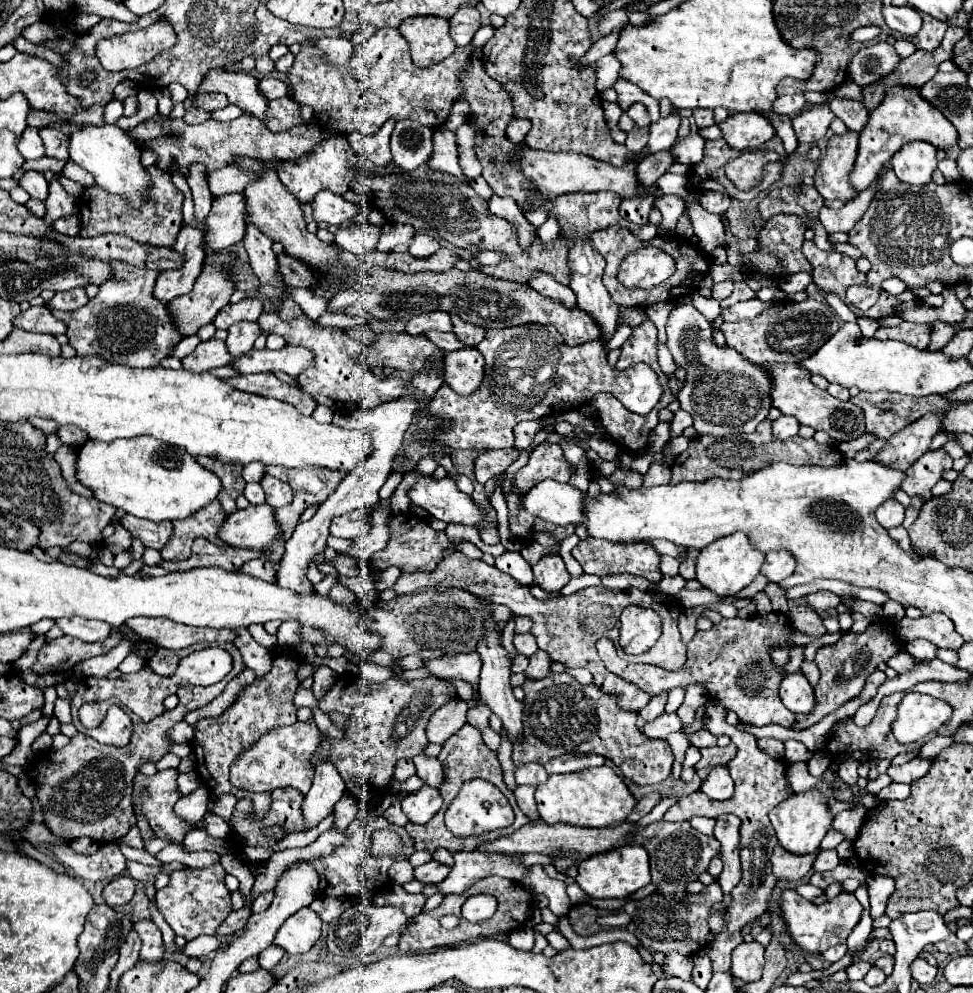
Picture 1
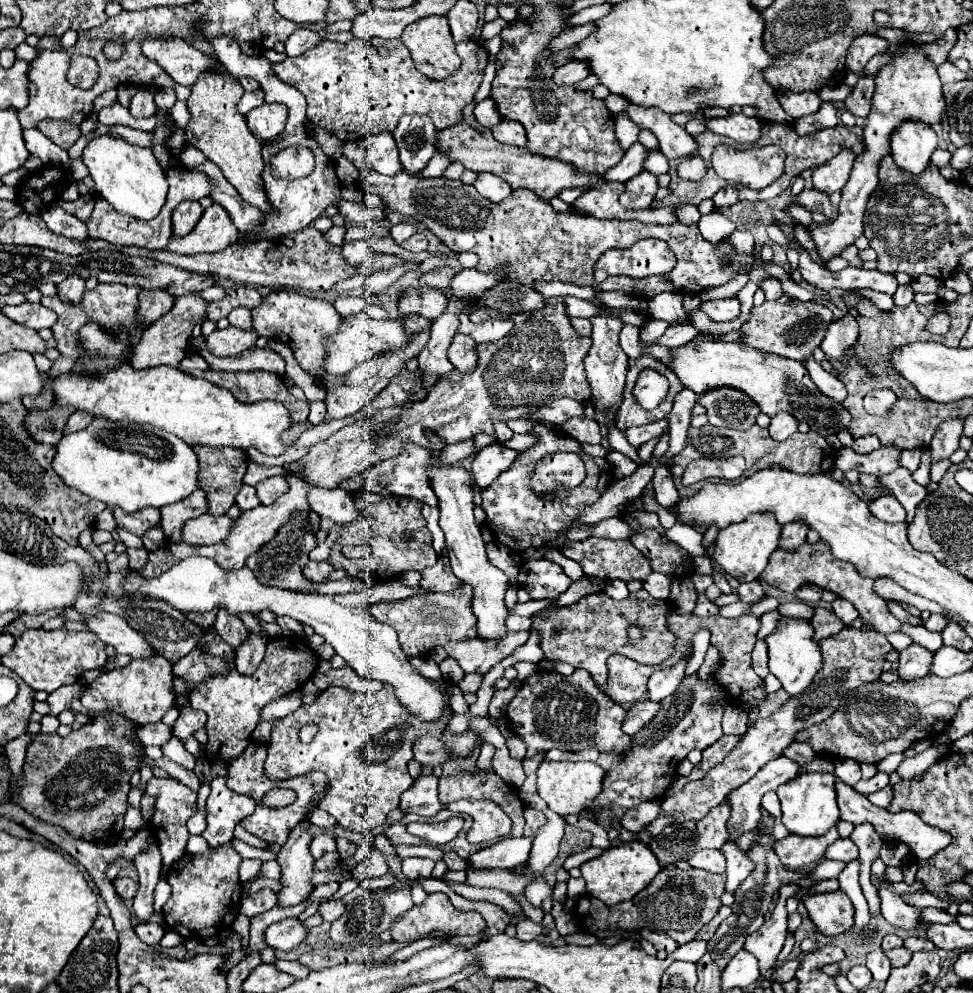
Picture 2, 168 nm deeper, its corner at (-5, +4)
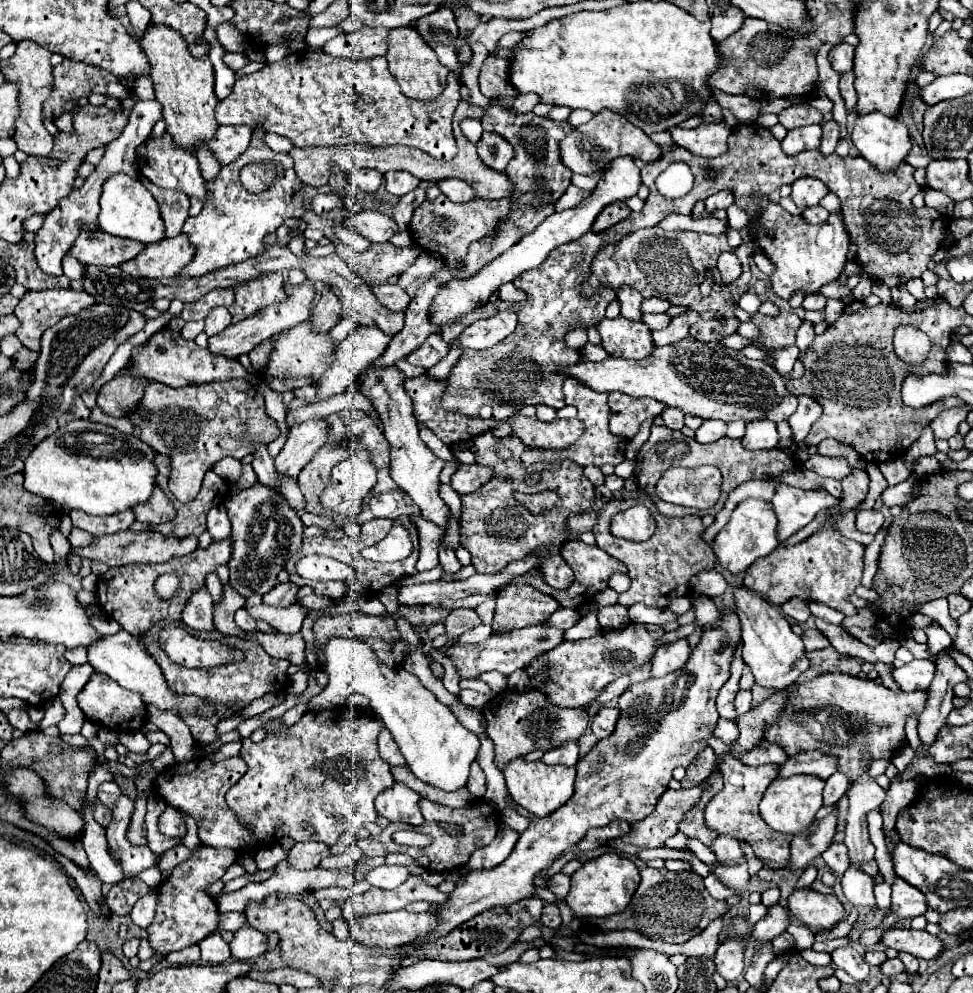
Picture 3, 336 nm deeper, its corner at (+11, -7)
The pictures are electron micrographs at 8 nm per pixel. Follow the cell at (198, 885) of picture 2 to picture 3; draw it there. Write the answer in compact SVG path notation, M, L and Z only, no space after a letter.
M198 846L194 854L178 864L170 878L156 888L160 902L156 906L156 918L148 926L148 940L154 952L168 954L174 950L188 948L192 944L198 944L212 932L216 932L218 926L218 908L212 896L206 892L206 886L220 880L228 866L236 860L236 852L228 848L212 848L212 846Z

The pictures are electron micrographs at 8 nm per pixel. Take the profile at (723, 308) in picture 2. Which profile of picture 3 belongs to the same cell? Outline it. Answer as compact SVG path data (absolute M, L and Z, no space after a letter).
M684 312L676 318L670 320L670 324L664 328L664 330L654 330L652 332L652 338L654 338L654 344L656 346L664 346L664 344L674 344L674 342L680 342L684 338L688 338L688 328L690 324L698 322L698 320L704 320L702 314L698 312Z

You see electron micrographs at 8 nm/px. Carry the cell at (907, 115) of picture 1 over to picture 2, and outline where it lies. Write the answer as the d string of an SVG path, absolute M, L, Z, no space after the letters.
M914 45L898 47L896 59L876 73L876 91L872 97L872 111L866 119L868 125L864 127L864 137L862 137L864 151L856 157L850 179L846 187L842 189L840 213L830 225L816 225L816 223L810 225L810 235L824 261L830 261L832 257L836 257L844 247L852 245L862 235L862 217L866 211L866 203L878 185L878 165L884 159L884 155L890 155L888 141L892 133L898 129L898 125L902 125L904 121L938 125L942 123L944 109L946 109L946 101L944 101L942 83L936 73L936 67Z

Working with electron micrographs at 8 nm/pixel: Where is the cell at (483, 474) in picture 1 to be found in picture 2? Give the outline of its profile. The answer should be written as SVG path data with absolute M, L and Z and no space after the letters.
M492 443L484 449L480 449L472 461L472 475L474 475L474 483L480 489L486 489L492 481L496 481L496 477L500 473L504 473L506 469L510 469L510 465L516 459L516 451L508 449L500 443Z

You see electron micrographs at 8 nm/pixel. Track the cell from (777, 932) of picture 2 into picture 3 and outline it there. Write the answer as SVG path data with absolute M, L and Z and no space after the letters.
M774 904L768 908L766 916L762 920L756 922L754 926L754 932L752 932L752 938L760 940L760 942L768 942L768 940L774 940L776 936L780 936L782 932L786 932L790 924L790 916L788 912L780 906L780 904Z

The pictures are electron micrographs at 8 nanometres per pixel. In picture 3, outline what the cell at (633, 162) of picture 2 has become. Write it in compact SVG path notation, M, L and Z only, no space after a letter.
M570 184L568 190L564 192L564 196L556 202L556 212L560 212L560 210L568 210L568 208L574 208L574 206L580 204L588 194L590 194L590 192L584 192L584 190L576 188L574 184Z

